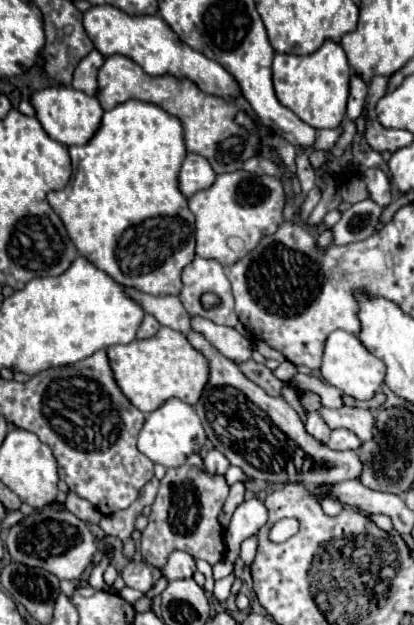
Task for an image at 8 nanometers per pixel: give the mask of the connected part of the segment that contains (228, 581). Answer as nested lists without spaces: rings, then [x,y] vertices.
[[[230,574],[228,578],[222,578],[222,580],[218,580],[216,584],[214,584],[214,598],[218,600],[218,602],[226,602],[226,598],[230,596],[230,586],[232,586],[232,582],[234,582],[234,574]]]

